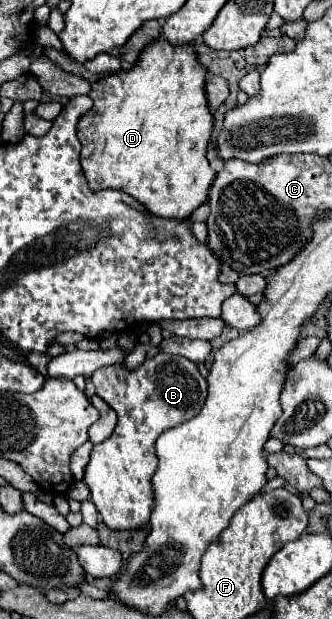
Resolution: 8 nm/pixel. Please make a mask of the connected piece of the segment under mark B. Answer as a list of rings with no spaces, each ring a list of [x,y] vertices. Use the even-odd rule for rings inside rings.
[[[162,352],[146,360],[134,372],[128,372],[122,366],[100,368],[96,394],[116,410],[118,424],[108,440],[92,448],[84,482],[88,484],[90,498],[108,528],[136,530],[148,524],[154,504],[150,484],[158,464],[154,442],[164,430],[192,420],[202,410],[206,378],[198,372],[194,362]]]

